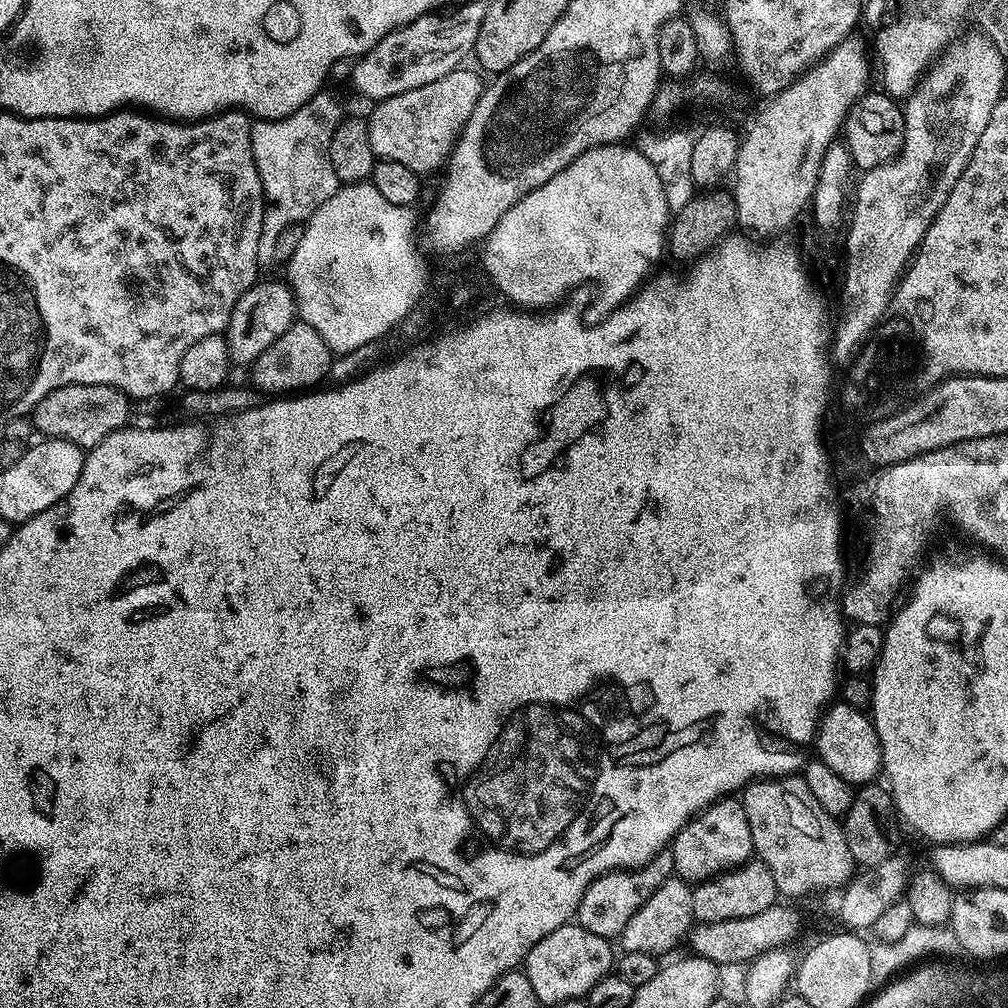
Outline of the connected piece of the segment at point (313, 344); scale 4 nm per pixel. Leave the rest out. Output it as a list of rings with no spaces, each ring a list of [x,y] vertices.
[[[293,322],[290,330],[270,346],[270,350],[262,350],[262,354],[251,365],[251,383],[261,393],[267,394],[296,394],[301,390],[312,390],[316,384],[328,375],[328,368],[332,364],[334,353],[322,342],[322,334],[303,322]]]

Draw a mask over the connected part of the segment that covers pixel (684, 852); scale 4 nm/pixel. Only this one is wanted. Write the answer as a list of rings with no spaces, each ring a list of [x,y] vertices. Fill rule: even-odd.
[[[736,798],[715,800],[681,826],[672,839],[670,851],[676,867],[675,875],[689,882],[709,880],[711,876],[717,876],[722,871],[753,859],[750,822],[746,822],[743,803]]]

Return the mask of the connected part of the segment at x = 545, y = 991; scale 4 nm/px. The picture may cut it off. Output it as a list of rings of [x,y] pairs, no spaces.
[[[569,922],[554,934],[546,934],[524,957],[522,971],[530,978],[541,1005],[554,1006],[570,998],[587,997],[588,991],[614,968],[614,952],[605,937],[590,934],[581,924]]]

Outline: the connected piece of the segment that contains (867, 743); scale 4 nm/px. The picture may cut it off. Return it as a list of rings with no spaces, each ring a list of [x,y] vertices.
[[[843,702],[833,703],[821,715],[814,737],[815,748],[818,759],[826,762],[826,766],[830,766],[830,770],[834,770],[834,774],[838,774],[838,778],[842,778],[848,784],[871,784],[881,775],[884,759],[880,739],[871,719],[859,708]]]

